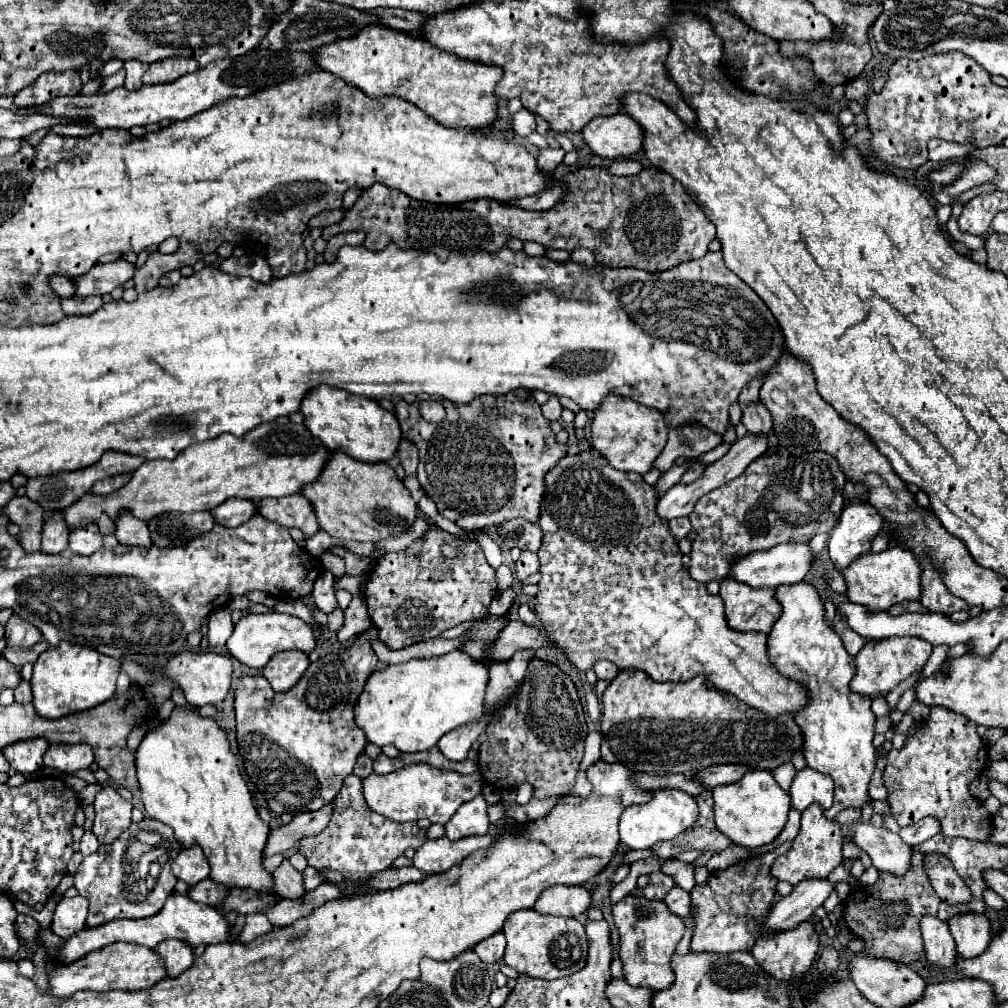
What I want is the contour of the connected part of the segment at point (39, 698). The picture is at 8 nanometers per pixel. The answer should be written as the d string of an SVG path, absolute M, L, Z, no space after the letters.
M59 643L59 647L43 651L35 661L31 677L35 711L45 719L59 719L71 713L91 709L115 695L119 671L121 671L119 659L101 655L91 647Z

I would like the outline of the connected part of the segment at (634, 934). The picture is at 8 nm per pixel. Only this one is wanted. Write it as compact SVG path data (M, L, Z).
M627 895L613 905L613 919L619 929L621 949L619 957L623 961L625 979L629 985L649 987L651 991L663 991L673 985L671 953L685 933L685 923L681 917L675 917L663 901L649 901L647 897Z

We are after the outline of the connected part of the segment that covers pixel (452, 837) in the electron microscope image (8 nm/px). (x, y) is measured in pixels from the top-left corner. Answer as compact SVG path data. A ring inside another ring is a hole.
M479 793L475 799L467 801L467 805L457 809L457 813L445 825L445 837L449 841L459 841L469 835L485 835L487 829L487 801L483 801L483 793Z

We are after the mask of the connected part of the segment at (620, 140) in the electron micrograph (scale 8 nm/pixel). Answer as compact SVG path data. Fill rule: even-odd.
M619 111L609 117L595 117L583 129L585 143L605 159L623 159L639 153L643 149L643 127L625 111Z

